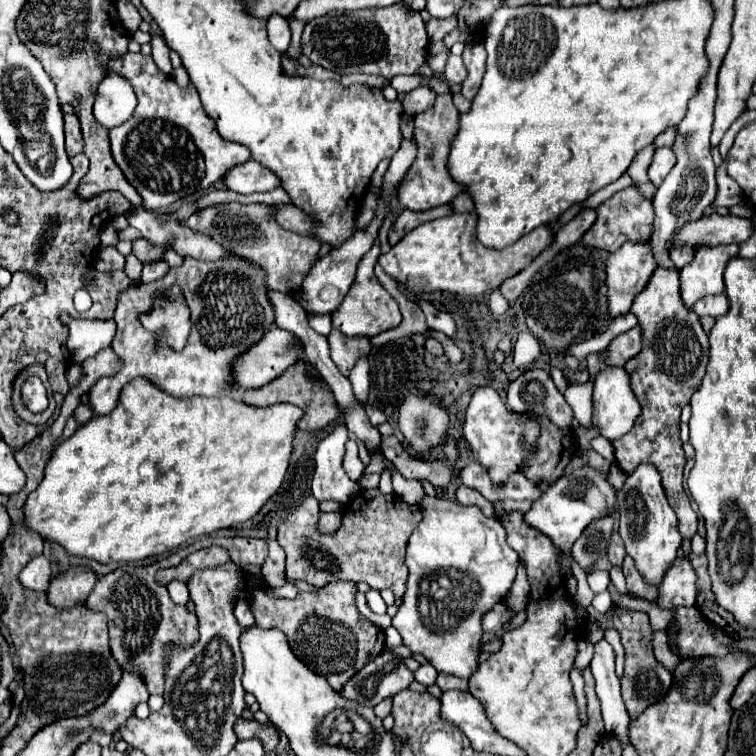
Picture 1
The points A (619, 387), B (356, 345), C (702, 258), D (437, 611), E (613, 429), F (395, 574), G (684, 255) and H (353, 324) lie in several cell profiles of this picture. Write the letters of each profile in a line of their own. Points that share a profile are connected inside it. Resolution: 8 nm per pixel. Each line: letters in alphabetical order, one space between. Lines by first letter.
A E
B
C
D
F
G
H

